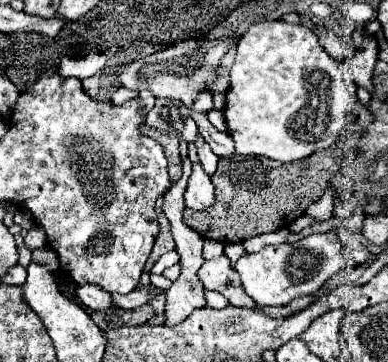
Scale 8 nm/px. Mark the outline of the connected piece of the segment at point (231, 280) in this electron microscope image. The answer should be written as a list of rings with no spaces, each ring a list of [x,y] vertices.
[[[224,254],[214,260],[206,260],[198,270],[198,278],[206,290],[220,292],[232,306],[244,306],[244,308],[256,306],[254,300],[248,294],[244,294],[238,272],[232,268],[230,260]]]

